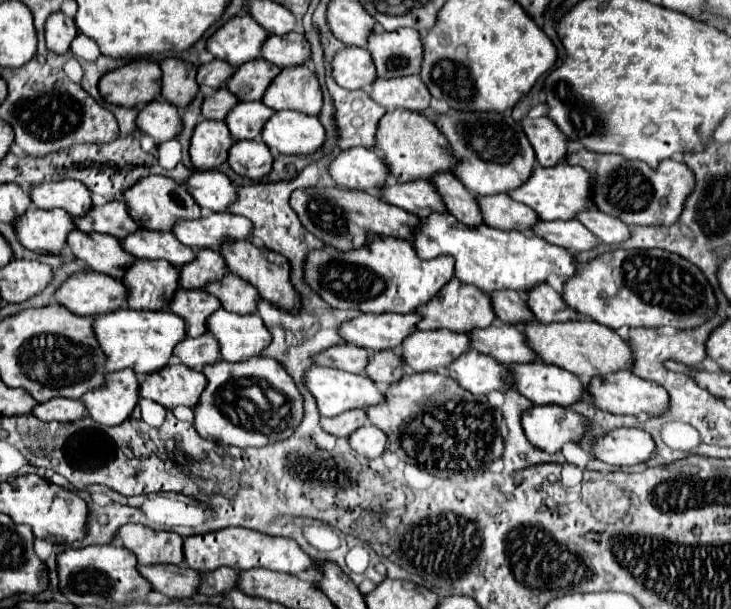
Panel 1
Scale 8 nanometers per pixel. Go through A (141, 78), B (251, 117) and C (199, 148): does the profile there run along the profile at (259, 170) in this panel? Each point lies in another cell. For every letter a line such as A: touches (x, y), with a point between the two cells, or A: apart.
A: apart
B: touches (249, 139)
C: touches (230, 149)

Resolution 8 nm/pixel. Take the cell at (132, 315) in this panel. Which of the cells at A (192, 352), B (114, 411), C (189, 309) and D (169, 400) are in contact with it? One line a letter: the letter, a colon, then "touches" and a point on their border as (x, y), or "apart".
A: touches (175, 348)
B: touches (123, 370)
C: touches (182, 319)
D: touches (162, 369)

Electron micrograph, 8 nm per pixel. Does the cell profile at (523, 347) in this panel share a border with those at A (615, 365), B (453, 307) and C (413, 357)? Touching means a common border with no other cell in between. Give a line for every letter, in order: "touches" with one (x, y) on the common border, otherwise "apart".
A: touches (529, 343)
B: touches (482, 328)
C: touches (471, 341)

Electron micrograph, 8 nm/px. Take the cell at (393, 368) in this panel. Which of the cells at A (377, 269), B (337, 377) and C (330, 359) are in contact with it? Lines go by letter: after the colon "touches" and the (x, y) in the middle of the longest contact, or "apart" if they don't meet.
A: apart
B: touches (374, 382)
C: touches (368, 363)

